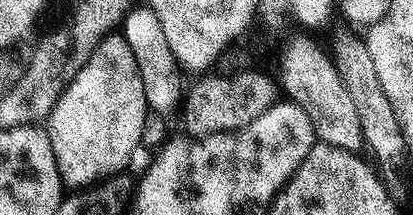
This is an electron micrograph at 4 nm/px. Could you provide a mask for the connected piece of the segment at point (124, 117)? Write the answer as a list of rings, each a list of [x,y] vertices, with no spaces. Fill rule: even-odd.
[[[121,32],[107,35],[91,52],[80,72],[68,79],[65,89],[61,91],[61,98],[47,119],[51,148],[62,183],[66,187],[73,186],[69,188],[88,188],[104,179],[120,175],[124,171],[121,169],[132,160],[133,153],[141,146],[143,120],[149,109],[143,80],[140,79],[130,45]]]

